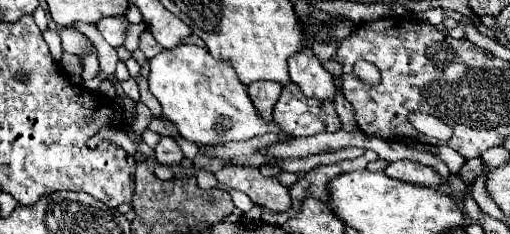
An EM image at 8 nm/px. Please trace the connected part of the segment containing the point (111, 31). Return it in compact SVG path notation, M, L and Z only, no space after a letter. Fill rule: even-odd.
M105 17L97 23L97 29L101 31L101 35L105 37L105 41L111 47L121 47L125 43L125 35L127 35L127 19L123 17Z

